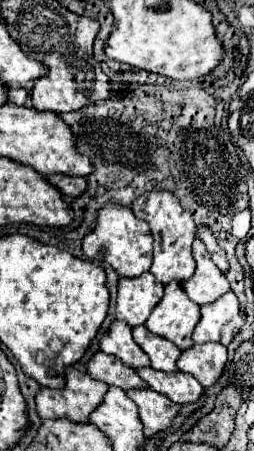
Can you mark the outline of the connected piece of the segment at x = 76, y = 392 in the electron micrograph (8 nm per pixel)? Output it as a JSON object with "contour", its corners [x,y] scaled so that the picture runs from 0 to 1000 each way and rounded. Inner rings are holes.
{"contour":[[[268,812],[252,860],[157,860],[142,874],[142,909],[165,931],[268,922],[291,936],[346,936],[354,914],[402,891],[417,865],[425,856],[409,847]]]}

